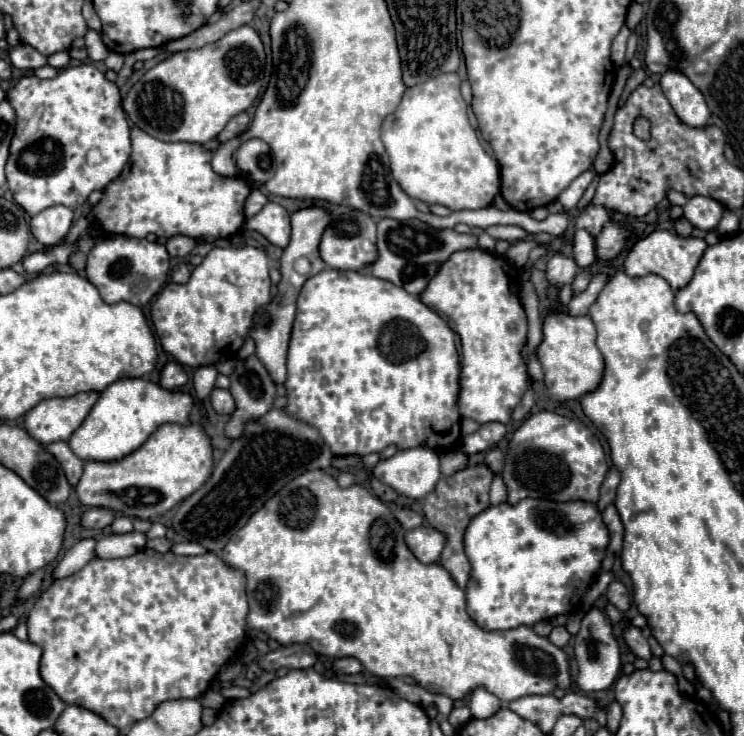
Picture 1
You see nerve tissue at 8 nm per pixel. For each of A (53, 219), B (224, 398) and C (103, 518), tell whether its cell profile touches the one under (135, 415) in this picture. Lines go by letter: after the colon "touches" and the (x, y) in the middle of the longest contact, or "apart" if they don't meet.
A: apart
B: apart
C: apart

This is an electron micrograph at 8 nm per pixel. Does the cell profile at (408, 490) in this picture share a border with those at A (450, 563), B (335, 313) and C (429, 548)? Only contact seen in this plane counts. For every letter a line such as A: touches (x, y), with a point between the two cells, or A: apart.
A: touches (433, 488)
B: touches (419, 446)
C: apart

